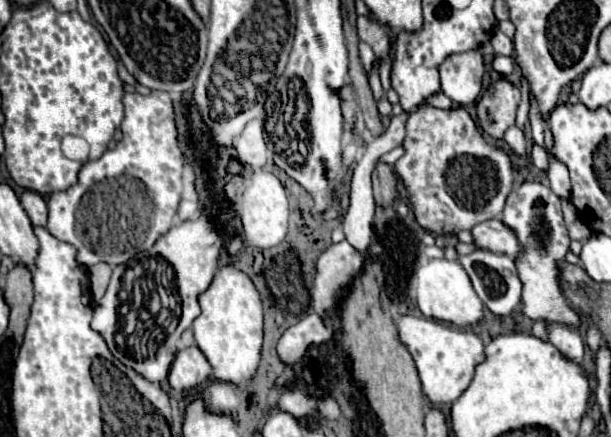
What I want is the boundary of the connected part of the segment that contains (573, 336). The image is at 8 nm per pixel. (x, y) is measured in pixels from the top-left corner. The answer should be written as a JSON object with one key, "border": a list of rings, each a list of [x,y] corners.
{"border":[[[553,322],[547,326],[549,332],[549,342],[563,354],[563,358],[569,358],[577,364],[583,362],[583,352],[585,352],[585,344],[579,336],[579,332],[569,330],[567,326]]]}

